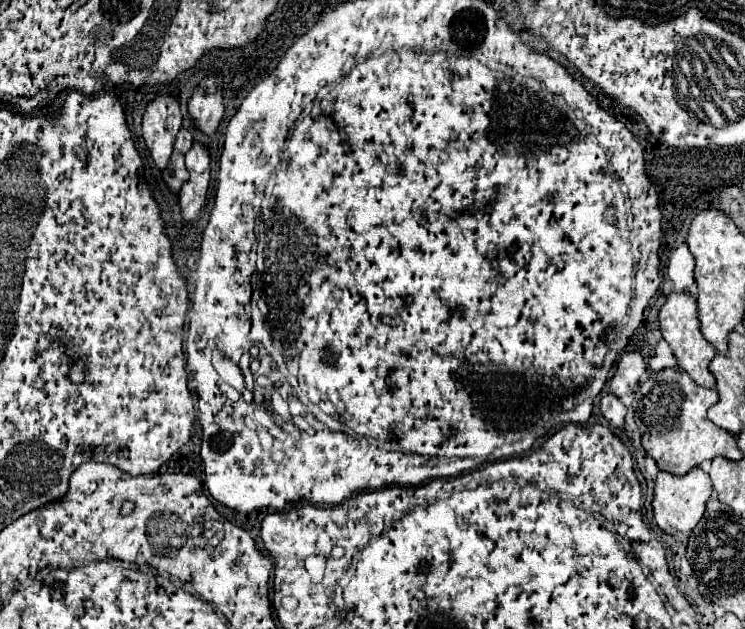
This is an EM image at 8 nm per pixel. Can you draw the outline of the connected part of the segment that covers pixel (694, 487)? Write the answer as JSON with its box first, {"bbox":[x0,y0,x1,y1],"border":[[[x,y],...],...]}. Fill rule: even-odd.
{"bbox":[654,469,712,539],"border":[[[692,469],[692,473],[684,475],[684,477],[672,477],[670,473],[658,473],[658,481],[656,481],[656,489],[654,489],[654,521],[656,525],[676,537],[676,539],[688,539],[692,529],[698,525],[698,521],[702,519],[704,511],[706,511],[706,501],[712,495],[712,483],[710,477],[702,471],[702,469]]]}

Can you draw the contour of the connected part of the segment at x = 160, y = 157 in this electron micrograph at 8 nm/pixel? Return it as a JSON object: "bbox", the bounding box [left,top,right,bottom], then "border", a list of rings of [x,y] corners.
{"bbox":[142,97,182,171],"border":[[[158,97],[152,103],[148,103],[142,121],[142,137],[160,171],[164,171],[170,163],[172,147],[180,127],[182,113],[176,97]]]}

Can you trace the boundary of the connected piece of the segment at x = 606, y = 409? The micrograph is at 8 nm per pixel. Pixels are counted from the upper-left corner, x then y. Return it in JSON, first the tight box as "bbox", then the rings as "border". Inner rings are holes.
{"bbox":[600,393,626,427],"border":[[[612,393],[602,395],[602,399],[600,399],[600,409],[602,409],[602,415],[606,417],[606,421],[608,421],[612,427],[624,427],[626,407],[622,405],[622,401],[620,401],[616,395],[612,395]]]}

